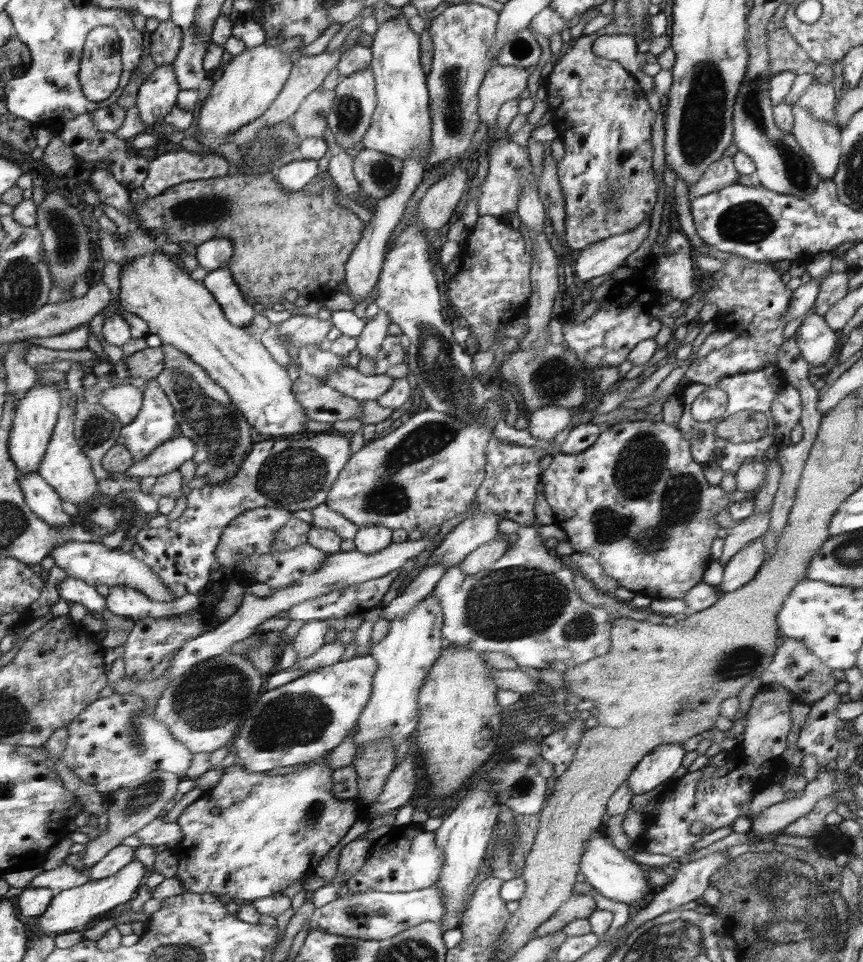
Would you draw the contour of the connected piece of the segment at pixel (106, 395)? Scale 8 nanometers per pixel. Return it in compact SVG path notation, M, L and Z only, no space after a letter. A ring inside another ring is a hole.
M122 381L117 386L102 390L98 403L116 415L123 426L128 426L138 416L142 402L143 392L130 382Z

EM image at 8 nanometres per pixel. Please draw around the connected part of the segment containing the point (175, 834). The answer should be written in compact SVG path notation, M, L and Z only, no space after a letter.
M156 818L145 828L142 828L135 836L141 844L146 846L169 846L171 848L180 844L184 838L181 826L177 822L168 822L166 818Z

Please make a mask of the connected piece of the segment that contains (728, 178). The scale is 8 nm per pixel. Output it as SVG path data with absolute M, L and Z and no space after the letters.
M724 154L716 163L712 163L702 178L688 189L688 197L705 196L722 190L726 186L740 182L740 172L734 168L732 157Z

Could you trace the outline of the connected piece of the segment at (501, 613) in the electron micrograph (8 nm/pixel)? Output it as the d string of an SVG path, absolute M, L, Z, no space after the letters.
M520 526L518 539L507 547L506 552L481 570L478 574L468 575L460 565L449 567L446 574L438 580L433 592L442 604L444 623L441 632L445 643L452 643L476 652L504 652L521 666L528 666L533 673L541 670L556 671L563 675L570 668L598 657L610 650L610 628L613 628L613 614L608 610L594 608L584 602L574 590L574 572L548 548L536 527Z

